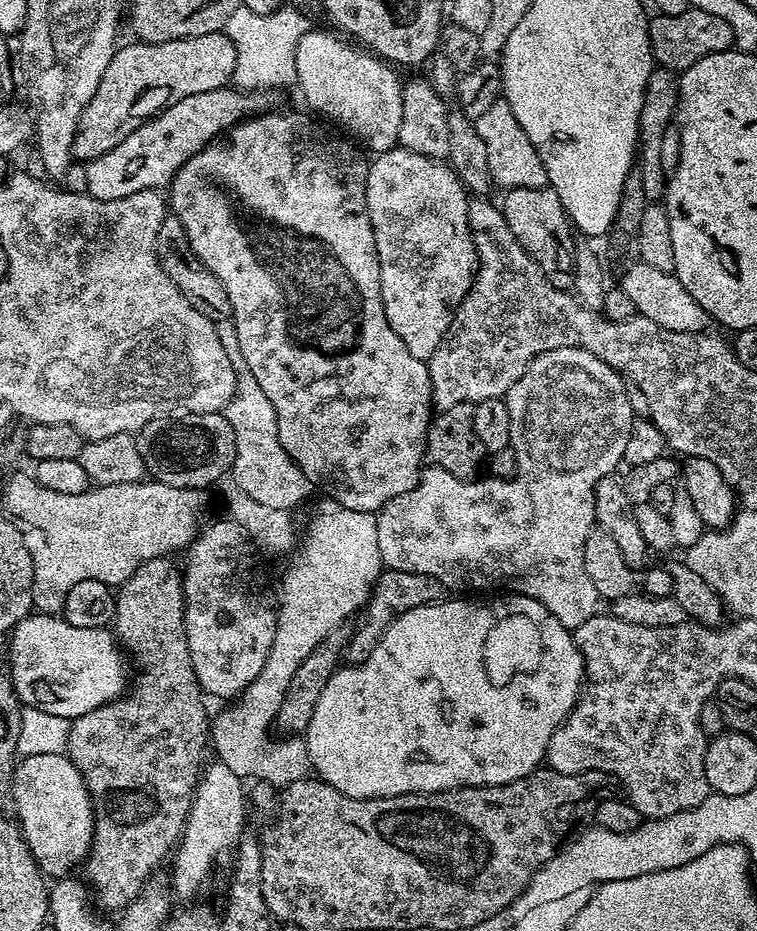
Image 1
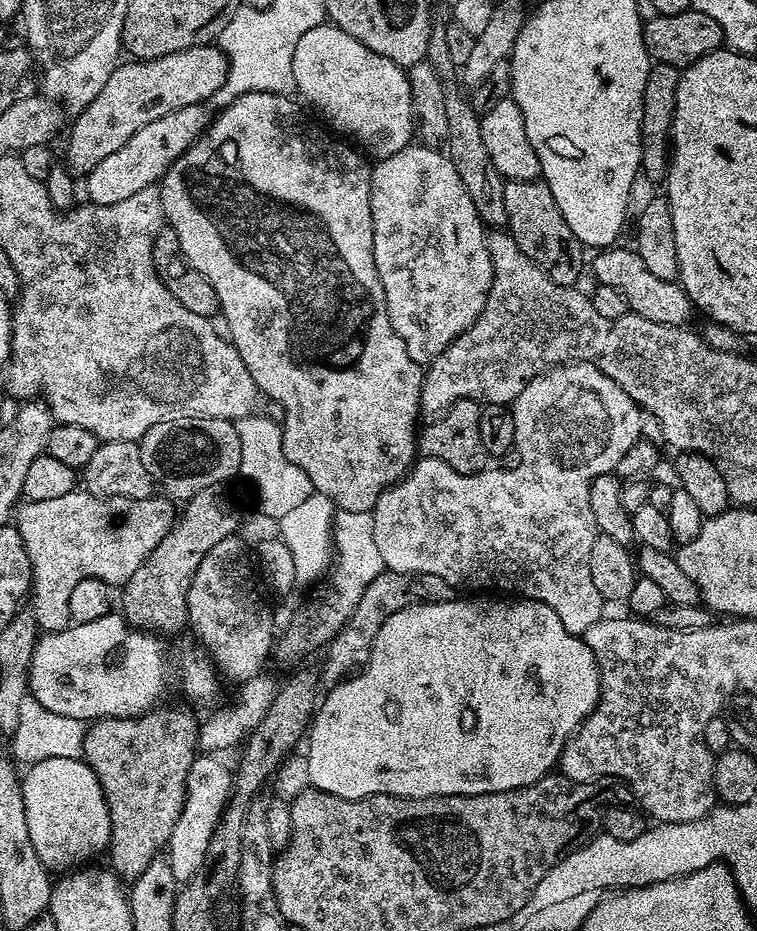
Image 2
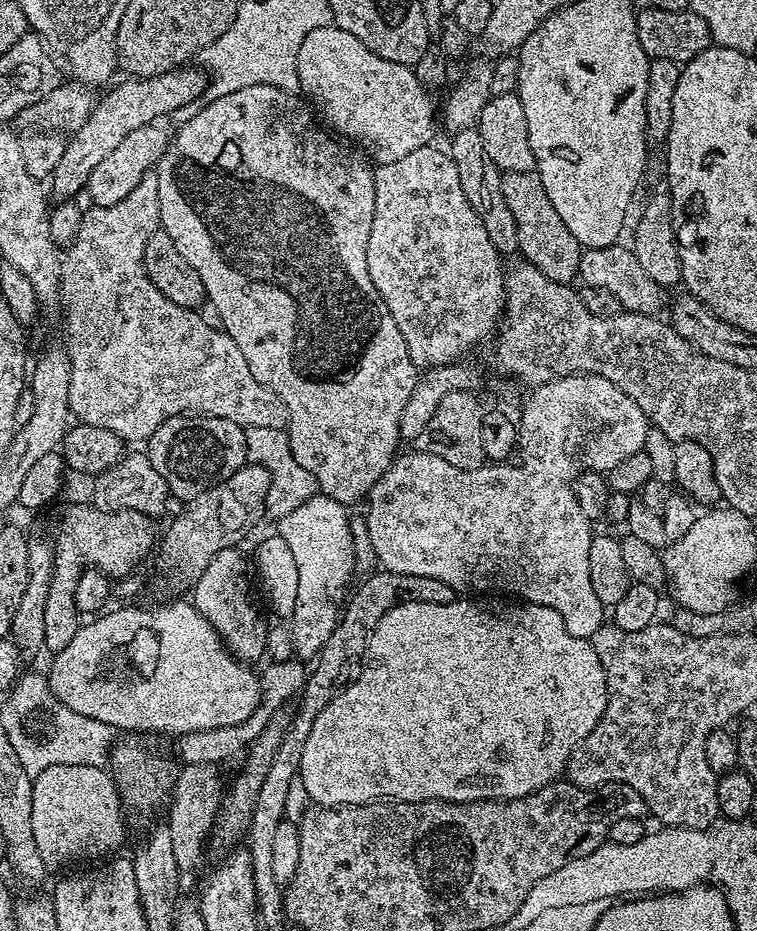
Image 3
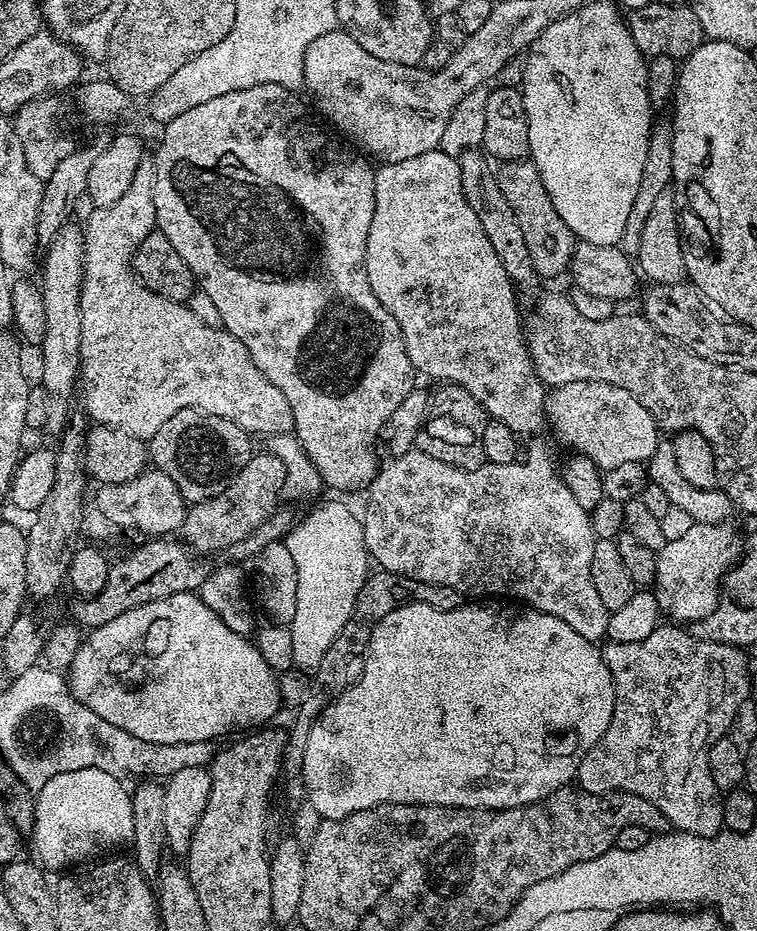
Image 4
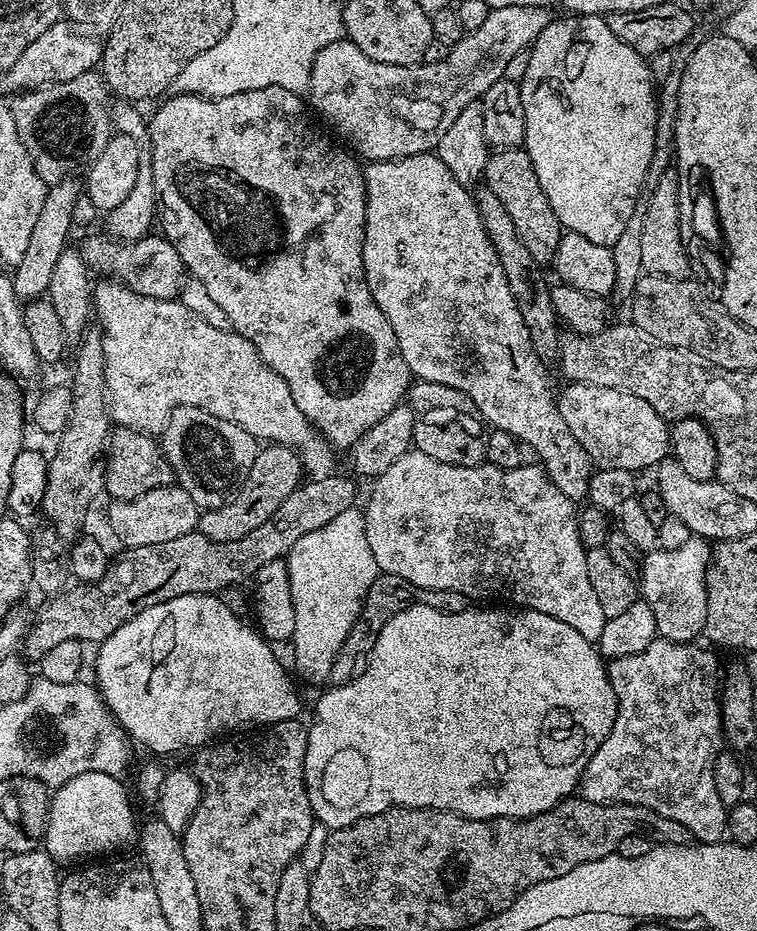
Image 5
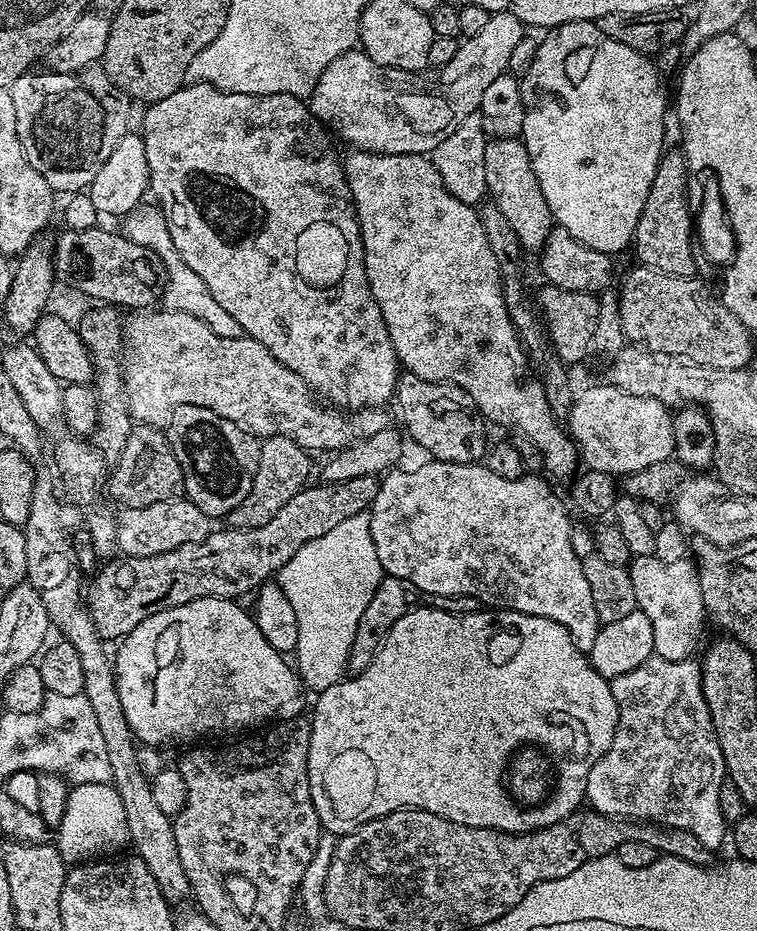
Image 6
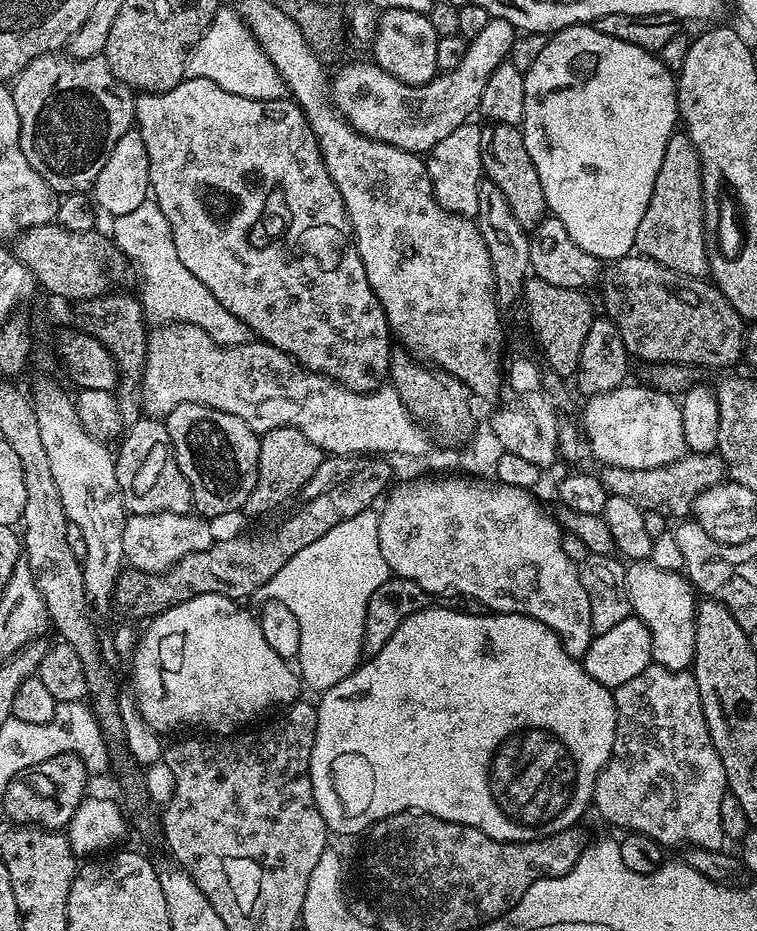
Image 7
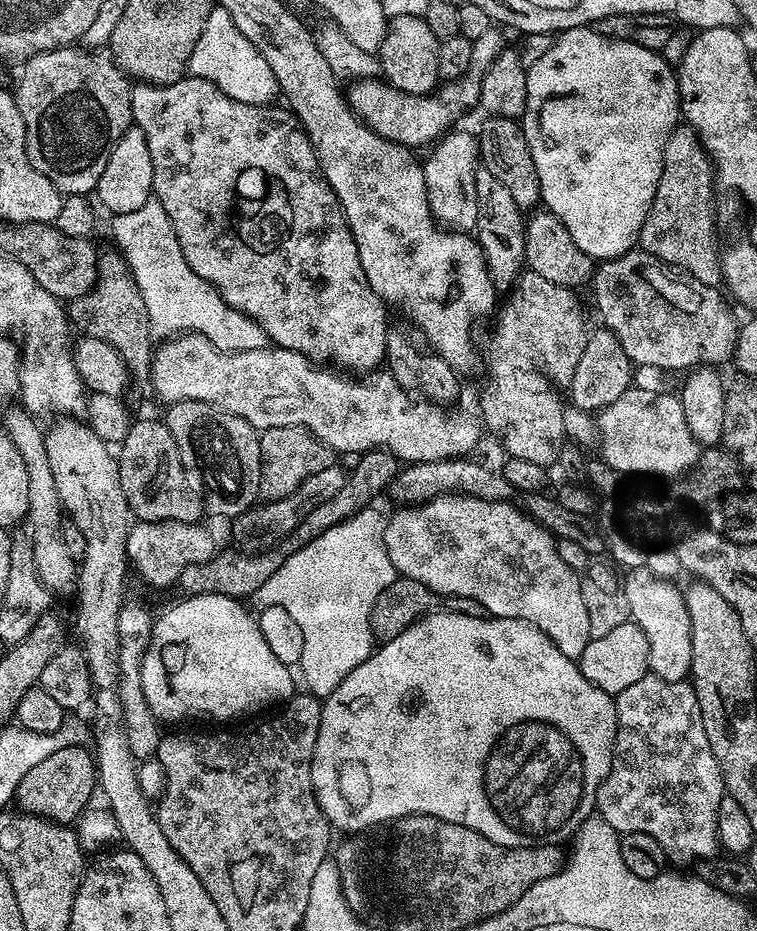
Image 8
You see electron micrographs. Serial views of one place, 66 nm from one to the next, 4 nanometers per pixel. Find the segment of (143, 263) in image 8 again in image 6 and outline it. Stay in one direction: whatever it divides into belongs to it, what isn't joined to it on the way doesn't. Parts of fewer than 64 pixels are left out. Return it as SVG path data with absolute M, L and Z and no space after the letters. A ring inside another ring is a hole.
M141 203L140 207L123 217L122 232L130 242L134 242L138 246L146 246L151 252L158 254L158 258L163 262L166 277L162 297L163 307L169 312L194 314L194 318L206 322L206 326L210 326L210 330L214 330L214 334L218 334L222 338L241 336L238 322L234 322L234 318L230 318L230 314L226 314L226 310L222 310L222 306L218 306L218 302L214 302L214 294L210 294L210 290L206 290L206 282L202 282L202 278L198 278L198 274L194 274L194 270L190 270L190 266L186 266L186 262L182 262L178 250L174 250L174 242L170 238L170 230L164 213L155 203L148 203Z

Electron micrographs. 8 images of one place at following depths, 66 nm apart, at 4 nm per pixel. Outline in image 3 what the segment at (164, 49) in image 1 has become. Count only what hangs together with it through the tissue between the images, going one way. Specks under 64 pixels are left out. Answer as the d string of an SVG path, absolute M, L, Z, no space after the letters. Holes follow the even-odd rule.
M192 67L173 68L172 71L157 76L124 78L117 88L109 87L109 92L97 99L90 118L76 125L75 132L67 137L62 158L58 161L58 166L54 166L50 177L51 195L56 195L57 201L73 199L78 190L87 188L94 166L98 166L102 158L107 158L118 147L118 142L126 138L126 134L134 134L134 130L142 126L155 124L161 119L159 116L168 116L187 104L195 105L195 100L205 95L206 76L199 67Z

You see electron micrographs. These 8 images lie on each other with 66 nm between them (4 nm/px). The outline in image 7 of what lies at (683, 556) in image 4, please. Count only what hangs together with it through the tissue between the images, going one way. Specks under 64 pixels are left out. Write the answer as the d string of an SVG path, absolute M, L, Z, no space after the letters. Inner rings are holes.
M642 558L627 565L624 588L628 592L628 601L632 603L632 612L650 630L653 661L671 672L689 671L696 645L698 603L697 593L691 583L679 571L659 569L648 558Z

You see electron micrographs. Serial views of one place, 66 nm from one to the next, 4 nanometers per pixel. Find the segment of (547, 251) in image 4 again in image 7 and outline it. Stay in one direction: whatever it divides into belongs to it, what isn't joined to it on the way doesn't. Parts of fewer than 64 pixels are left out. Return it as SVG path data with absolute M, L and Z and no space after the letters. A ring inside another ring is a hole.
M488 122L480 129L480 145L485 177L502 190L514 218L521 226L527 230L535 228L546 215L546 205L542 194L542 182L538 178L538 170L534 170L534 162L530 162L523 131L515 124Z

